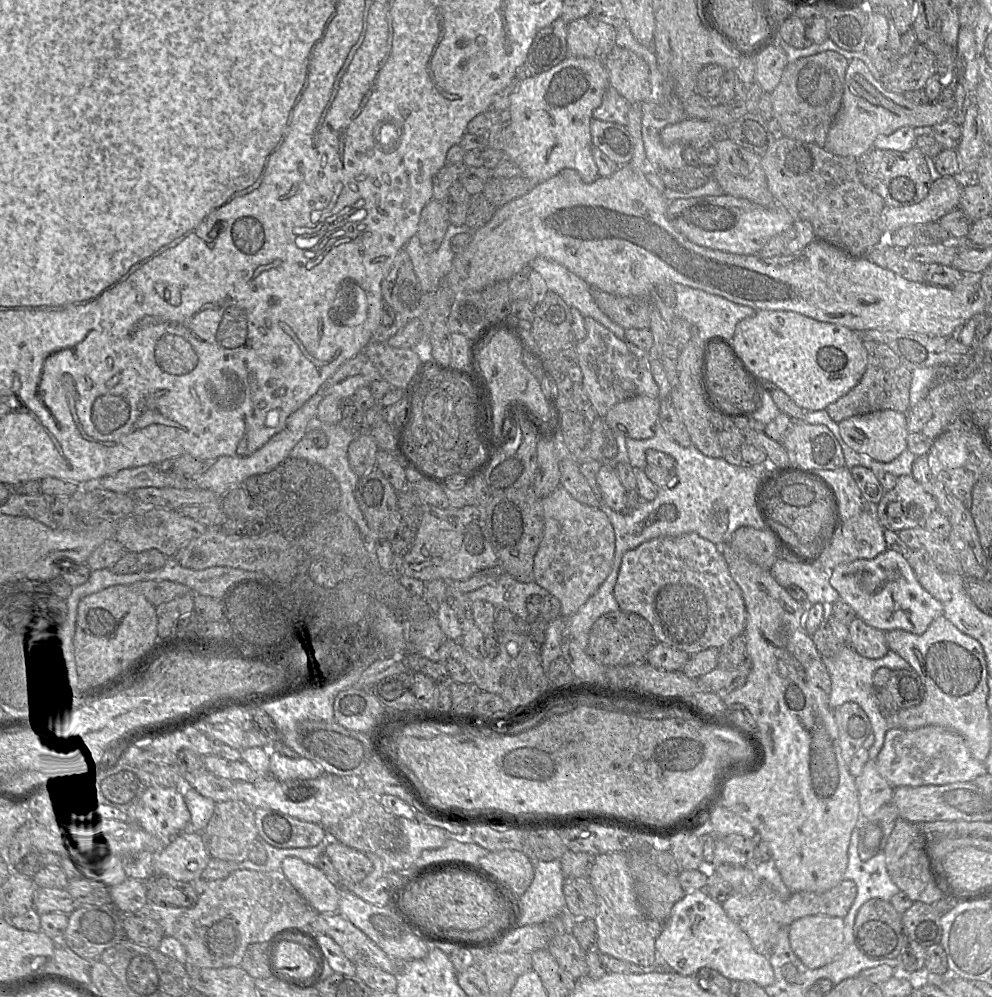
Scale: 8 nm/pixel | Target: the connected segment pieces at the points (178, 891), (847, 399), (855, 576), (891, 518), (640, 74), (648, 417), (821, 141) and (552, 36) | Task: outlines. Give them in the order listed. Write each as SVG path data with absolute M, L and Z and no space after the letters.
M153 873L142 881L147 901L159 905L189 907L196 903L198 893L188 882L177 881L164 874Z
M867 340L863 341L863 346L867 353L867 364L861 379L850 391L824 409L836 423L852 416L878 410L905 413L910 408L912 371L904 366L899 357L887 345Z
M887 549L873 559L858 559L836 566L830 571L830 584L837 590L840 599L853 608L857 617L884 632L901 629L921 635L936 617L943 614L942 603L922 587L909 562L895 550Z
M912 475L897 478L895 487L884 493L877 503L876 516L884 529L899 532L903 529L925 527L937 508L933 495Z
M615 45L604 64L608 71L609 86L615 88L629 104L640 104L649 98L650 71L643 58Z
M638 395L615 404L604 420L616 436L632 439L652 438L660 412L659 398Z
M824 51L788 62L780 82L770 93L773 117L780 123L785 137L824 147L828 131L842 104L844 80L848 65L849 60L835 51Z
M559 17L549 26L538 31L526 60L516 70L515 78L524 80L539 75L568 57L568 24Z

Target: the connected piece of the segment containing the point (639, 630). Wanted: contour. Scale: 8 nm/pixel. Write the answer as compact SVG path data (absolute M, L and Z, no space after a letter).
M622 610L600 616L592 625L586 653L603 666L626 666L643 662L658 643L651 624L641 615Z

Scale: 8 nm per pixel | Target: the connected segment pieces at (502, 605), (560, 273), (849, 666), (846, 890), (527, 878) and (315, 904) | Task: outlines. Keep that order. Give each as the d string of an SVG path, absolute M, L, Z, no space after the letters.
M504 572L494 583L464 594L471 602L475 600L487 601L493 604L496 609L510 610L520 618L527 620L526 602L534 593L543 598L550 594L535 581L519 582L510 574Z
M542 257L532 260L528 269L537 271L545 280L548 289L558 294L569 307L578 309L584 317L595 319L618 338L627 341L625 329L600 310L591 295L590 285L586 281L561 264Z
M844 645L832 657L822 657L822 661L829 672L831 680L831 691L828 698L830 708L834 710L845 702L854 702L864 710L870 720L872 733L875 736L873 745L868 749L868 756L869 759L875 760L883 747L885 734L890 728L890 723L887 721L887 716L874 695L873 675L880 667L886 667L894 671L909 669L911 668L910 664L891 650L882 658L869 659L858 654L849 645Z
M843 879L839 884L826 892L795 892L791 894L789 899L781 900L770 886L762 882L759 887L749 895L734 893L732 889L732 894L722 903L722 908L728 917L746 933L755 951L763 956L769 956L776 944L777 934L782 927L789 927L795 920L810 915L827 915L844 918L853 904L856 894L857 887L855 882Z
M518 850L490 851L478 864L507 884L518 899L534 878L534 862Z
M286 857L282 861L282 871L317 913L338 912L341 887L332 883L318 867L297 857Z

